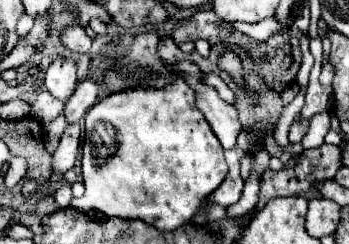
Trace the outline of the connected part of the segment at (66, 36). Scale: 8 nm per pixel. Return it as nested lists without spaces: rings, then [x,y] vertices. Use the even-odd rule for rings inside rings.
[[[80,26],[64,28],[64,30],[60,32],[60,42],[66,46],[66,50],[78,52],[78,54],[88,54],[90,44],[92,44],[92,40],[88,38],[86,30],[80,28]]]

